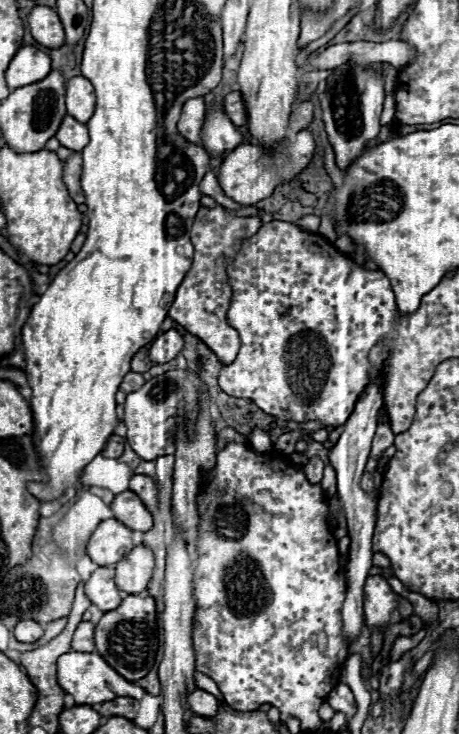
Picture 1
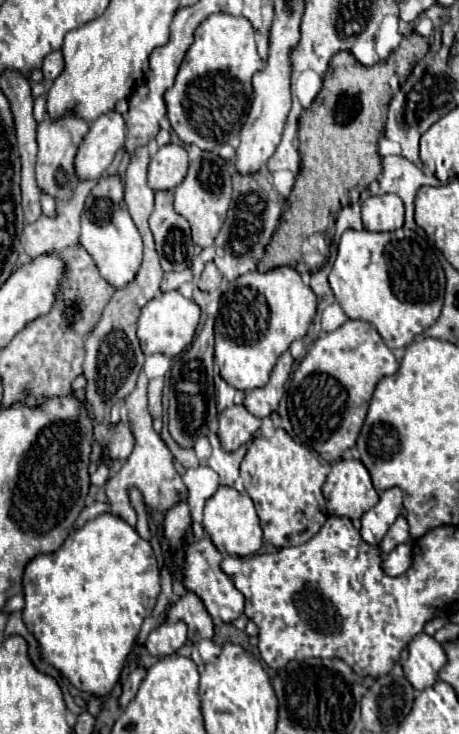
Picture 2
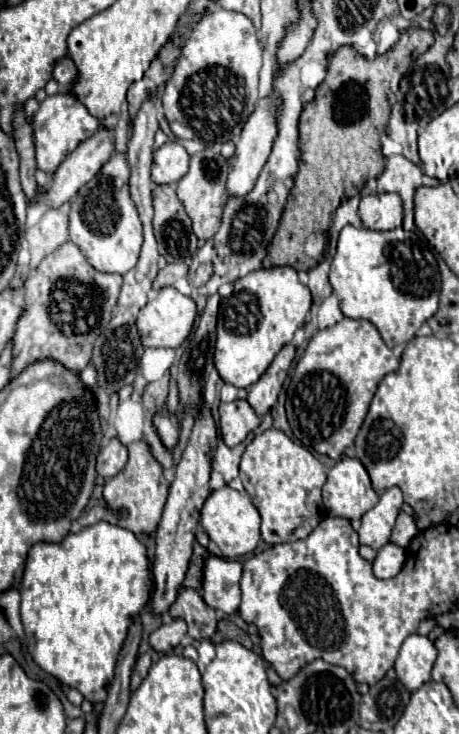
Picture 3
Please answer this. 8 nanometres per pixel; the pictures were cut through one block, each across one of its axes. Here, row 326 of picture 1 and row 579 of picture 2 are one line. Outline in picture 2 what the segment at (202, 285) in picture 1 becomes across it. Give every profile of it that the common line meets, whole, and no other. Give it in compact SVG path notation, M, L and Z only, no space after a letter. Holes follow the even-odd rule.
M210 538L196 540L186 550L186 564L182 570L184 572L184 586L190 592L200 596L200 600L204 602L204 606L212 618L222 618L224 622L232 622L244 612L244 596L240 594L240 590L236 590L232 578L222 572L220 562L222 562L222 554L216 550L216 546L212 546Z

